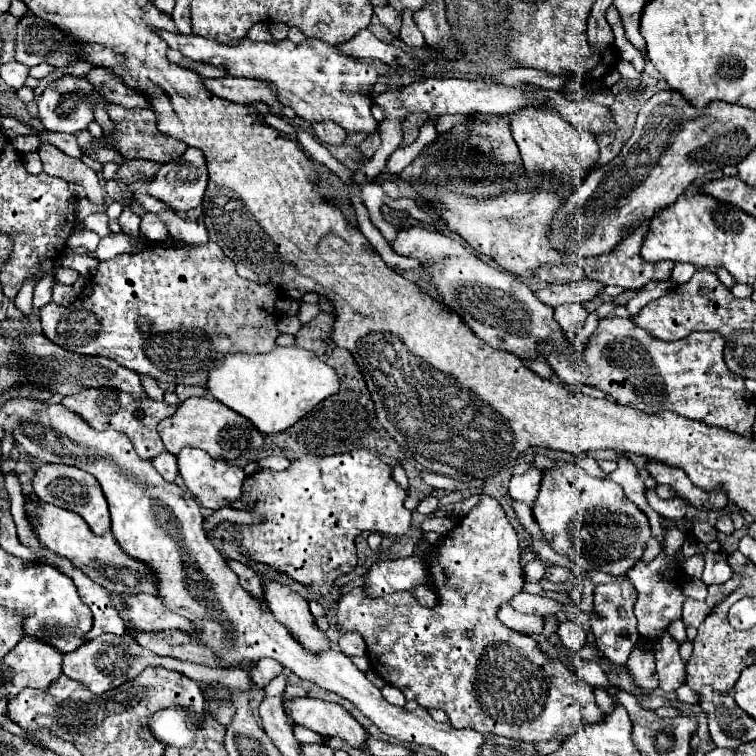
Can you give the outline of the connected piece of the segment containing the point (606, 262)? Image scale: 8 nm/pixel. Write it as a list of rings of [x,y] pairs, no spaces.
[[[642,220],[638,226],[634,226],[628,236],[608,254],[600,254],[600,256],[590,256],[584,258],[584,270],[588,274],[590,280],[600,280],[602,284],[612,284],[612,286],[622,286],[624,290],[640,290],[646,282],[650,280],[668,280],[672,276],[672,262],[646,262],[640,256],[640,244],[644,242],[644,236],[648,234],[648,224],[650,220]]]

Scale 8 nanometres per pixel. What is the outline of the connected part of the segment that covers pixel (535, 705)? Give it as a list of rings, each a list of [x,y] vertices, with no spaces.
[[[482,494],[480,502],[460,520],[460,526],[448,532],[424,558],[432,576],[432,588],[438,594],[434,608],[422,606],[412,592],[394,592],[374,598],[364,586],[356,586],[340,598],[336,626],[342,634],[358,632],[364,638],[372,672],[400,688],[406,700],[416,700],[422,708],[444,710],[454,728],[494,732],[522,742],[566,740],[572,732],[588,724],[600,724],[604,712],[598,708],[594,688],[586,680],[558,658],[544,656],[532,636],[514,632],[498,620],[496,614],[500,606],[525,584],[520,557],[518,534],[508,522],[504,508],[496,498]]]

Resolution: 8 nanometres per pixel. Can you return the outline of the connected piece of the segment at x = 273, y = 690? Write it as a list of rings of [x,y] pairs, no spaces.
[[[282,672],[280,676],[276,676],[266,688],[264,688],[264,694],[266,696],[282,696],[282,690],[286,688],[286,674]]]

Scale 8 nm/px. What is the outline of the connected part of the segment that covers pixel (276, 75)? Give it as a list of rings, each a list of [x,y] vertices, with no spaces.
[[[156,30],[156,34],[160,34],[160,38],[166,40],[170,48],[180,50],[192,60],[222,66],[232,76],[244,76],[272,84],[276,88],[278,102],[282,106],[290,106],[296,116],[308,122],[334,120],[346,132],[374,132],[378,126],[378,122],[368,112],[368,108],[372,106],[372,88],[380,78],[376,66],[346,56],[324,40],[306,38],[304,42],[294,44],[288,38],[276,42],[254,42],[250,38],[244,38],[236,46],[230,46],[194,34],[186,36],[166,30]]]

